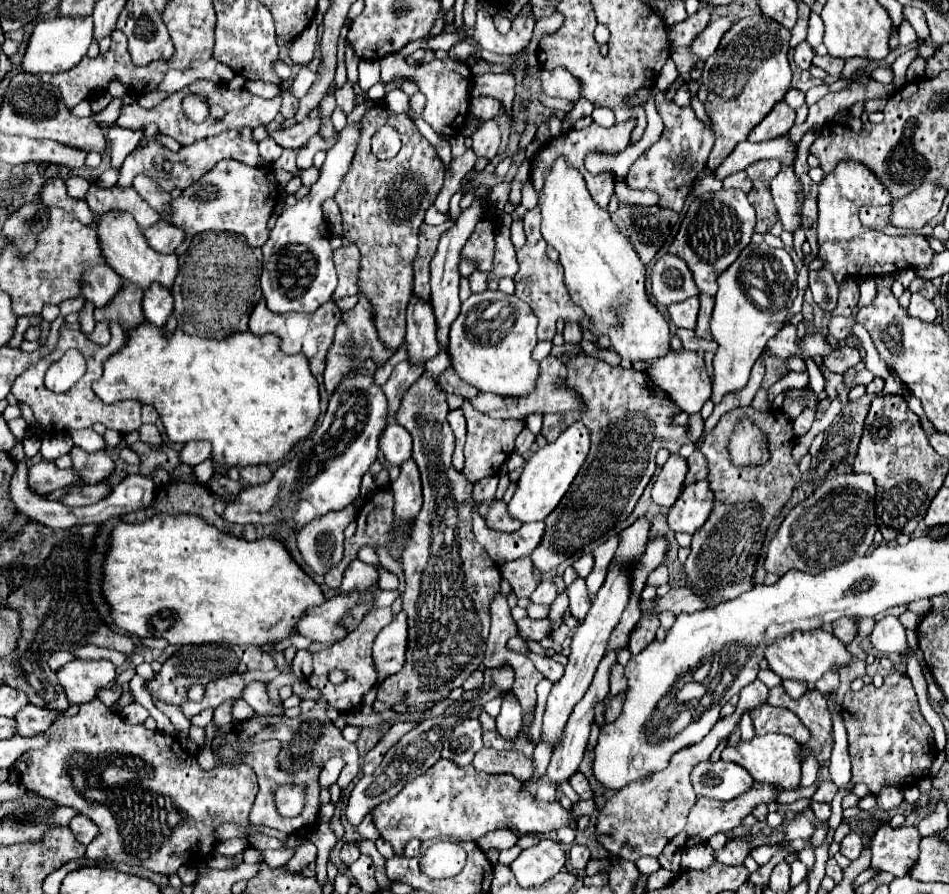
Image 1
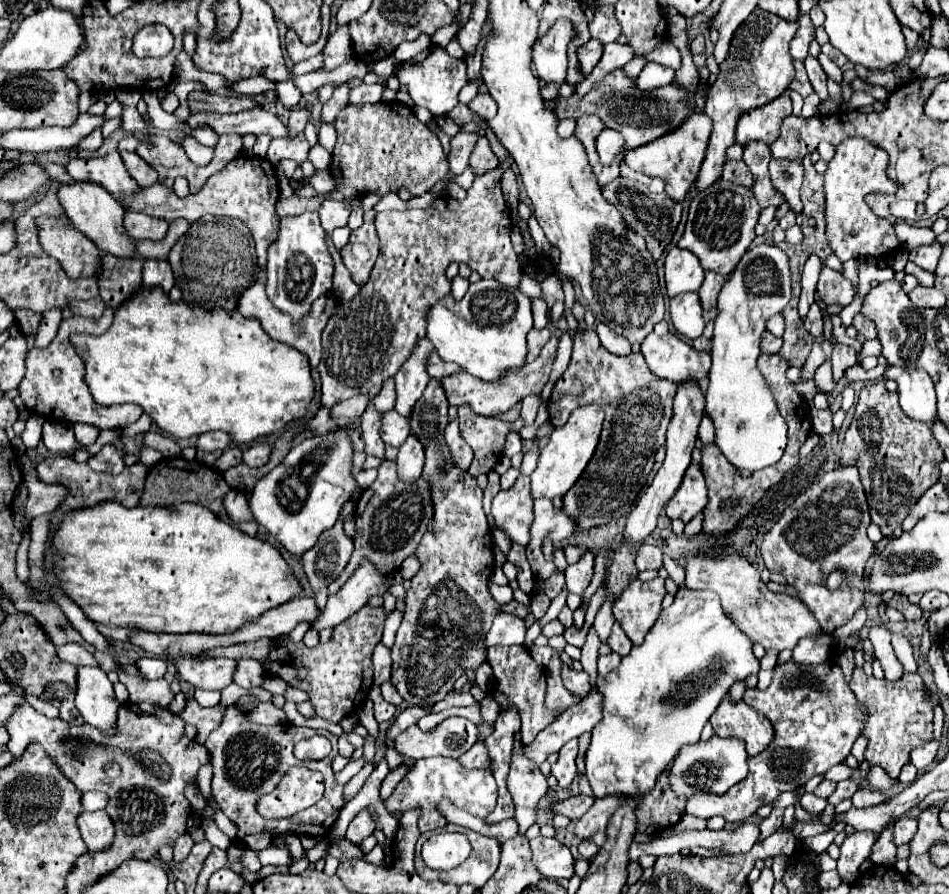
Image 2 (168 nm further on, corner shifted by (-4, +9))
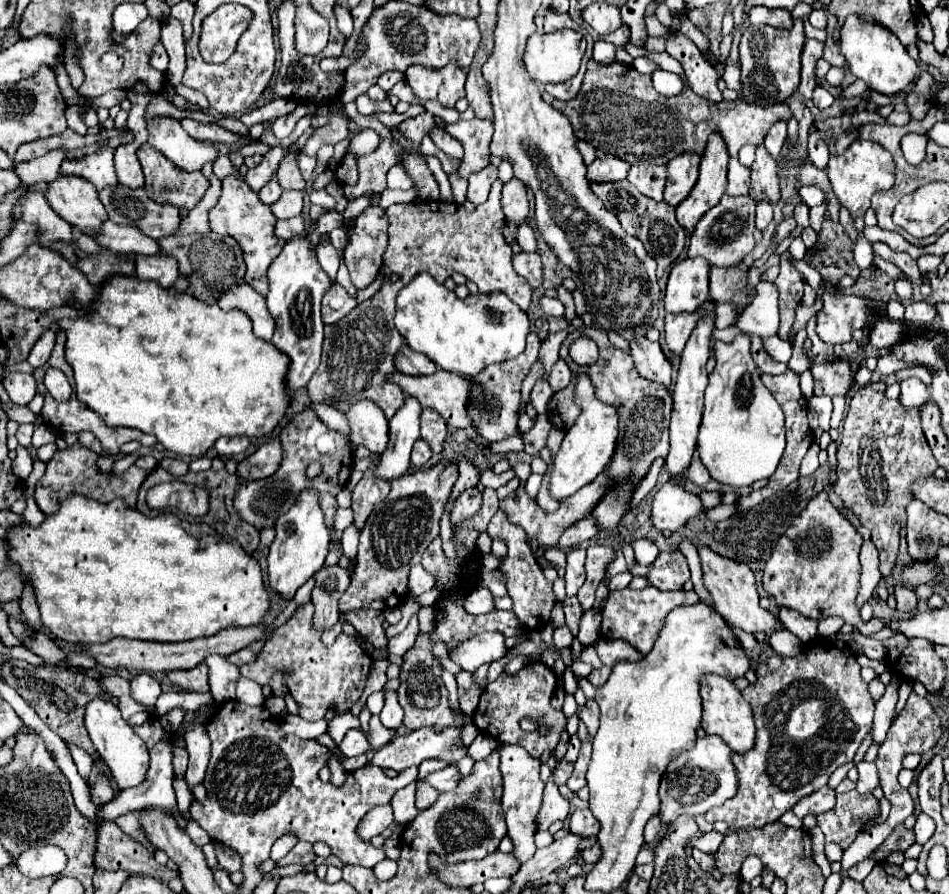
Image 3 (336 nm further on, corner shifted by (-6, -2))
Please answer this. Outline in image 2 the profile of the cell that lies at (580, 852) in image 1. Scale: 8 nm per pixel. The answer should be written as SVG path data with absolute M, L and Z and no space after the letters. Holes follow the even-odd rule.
M583 840L583 842L579 844L579 854L581 854L585 860L591 860L597 852L599 852L599 846L597 846L593 840Z

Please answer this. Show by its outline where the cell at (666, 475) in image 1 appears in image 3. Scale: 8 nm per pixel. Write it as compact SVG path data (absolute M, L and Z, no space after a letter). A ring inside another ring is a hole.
M705 303L703 309L707 311L707 317L695 327L693 335L689 337L683 353L681 353L681 365L675 381L675 391L673 391L673 415L671 415L671 449L667 455L667 471L671 475L681 475L689 467L695 451L697 451L697 431L701 425L701 411L703 411L703 391L707 387L707 371L705 363L711 355L711 331L713 331L713 303Z

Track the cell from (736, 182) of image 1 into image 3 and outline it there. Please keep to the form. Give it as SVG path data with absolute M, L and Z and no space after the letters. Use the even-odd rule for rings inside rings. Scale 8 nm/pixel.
M739 159L729 161L729 185L727 195L749 195L749 169L739 163Z

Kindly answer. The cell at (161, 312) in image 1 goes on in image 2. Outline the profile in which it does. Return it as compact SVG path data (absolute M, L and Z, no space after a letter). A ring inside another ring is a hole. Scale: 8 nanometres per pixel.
M147 258L143 264L143 288L161 286L163 292L169 292L175 286L175 276L167 260Z

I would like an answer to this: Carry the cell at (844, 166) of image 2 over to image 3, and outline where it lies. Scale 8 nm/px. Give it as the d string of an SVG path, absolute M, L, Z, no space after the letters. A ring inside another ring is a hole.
M853 141L843 155L831 155L829 157L829 181L833 187L833 193L841 207L847 207L851 213L851 219L863 217L869 209L871 197L879 191L889 191L895 185L895 163L889 151L881 149L877 143L869 141Z

